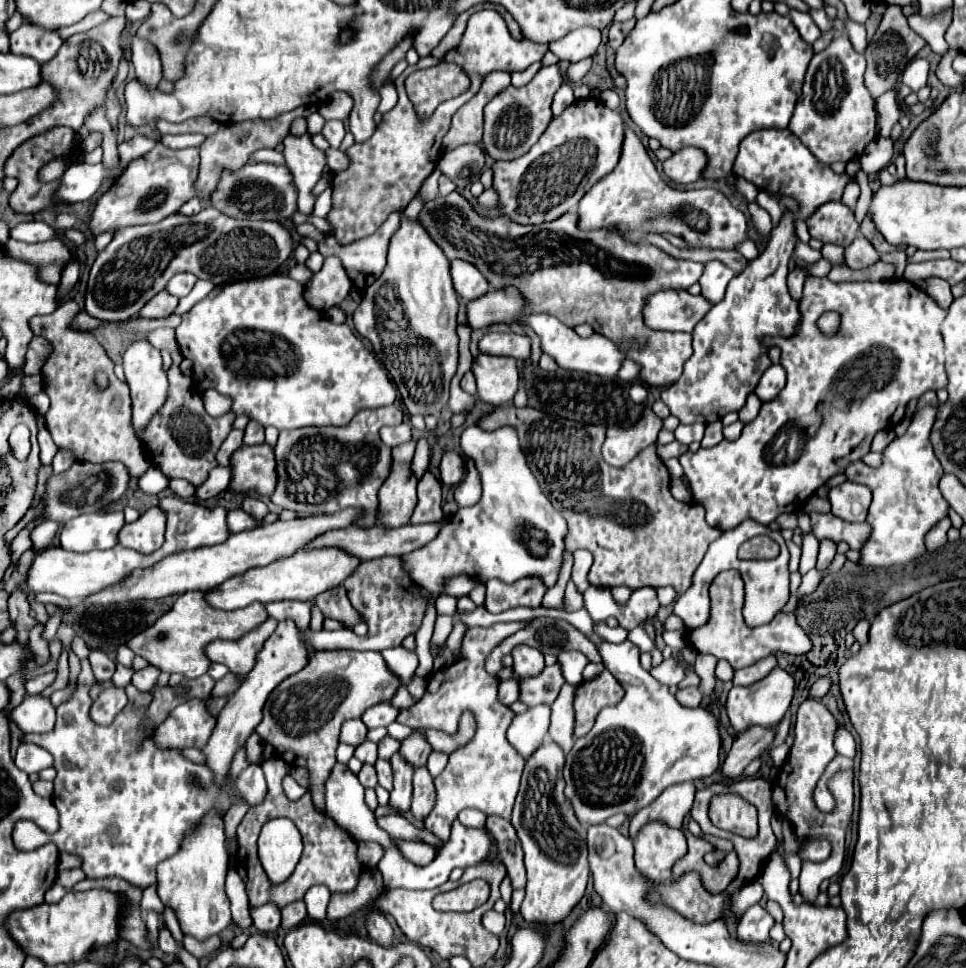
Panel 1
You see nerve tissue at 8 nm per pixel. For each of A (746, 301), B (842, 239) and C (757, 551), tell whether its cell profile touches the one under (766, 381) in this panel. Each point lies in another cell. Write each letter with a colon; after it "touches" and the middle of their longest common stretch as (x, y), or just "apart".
A: touches (760, 377)
B: apart
C: apart

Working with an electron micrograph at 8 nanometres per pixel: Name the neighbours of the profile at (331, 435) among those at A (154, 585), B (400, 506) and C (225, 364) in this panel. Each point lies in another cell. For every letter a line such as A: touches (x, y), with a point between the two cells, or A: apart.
A: touches (336, 511)
B: touches (382, 485)
C: touches (338, 426)

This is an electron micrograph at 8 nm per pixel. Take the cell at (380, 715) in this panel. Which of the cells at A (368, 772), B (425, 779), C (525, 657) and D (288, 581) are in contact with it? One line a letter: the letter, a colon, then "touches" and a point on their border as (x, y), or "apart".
A: apart
B: apart
C: apart
D: apart

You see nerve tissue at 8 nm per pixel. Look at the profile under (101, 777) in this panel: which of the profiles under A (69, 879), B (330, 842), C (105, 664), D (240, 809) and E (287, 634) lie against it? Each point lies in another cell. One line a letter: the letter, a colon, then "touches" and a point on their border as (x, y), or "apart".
A: touches (83, 872)
B: touches (267, 788)
C: touches (92, 670)
D: touches (234, 803)
E: touches (213, 775)

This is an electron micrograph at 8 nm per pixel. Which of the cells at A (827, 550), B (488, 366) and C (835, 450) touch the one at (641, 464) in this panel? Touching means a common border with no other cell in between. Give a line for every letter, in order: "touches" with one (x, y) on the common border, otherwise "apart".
A: apart
B: touches (503, 405)
C: touches (703, 509)

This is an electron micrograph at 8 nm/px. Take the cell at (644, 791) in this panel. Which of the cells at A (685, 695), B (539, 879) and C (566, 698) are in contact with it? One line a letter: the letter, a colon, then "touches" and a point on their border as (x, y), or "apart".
A: touches (683, 704)
B: touches (568, 797)
C: touches (572, 746)

